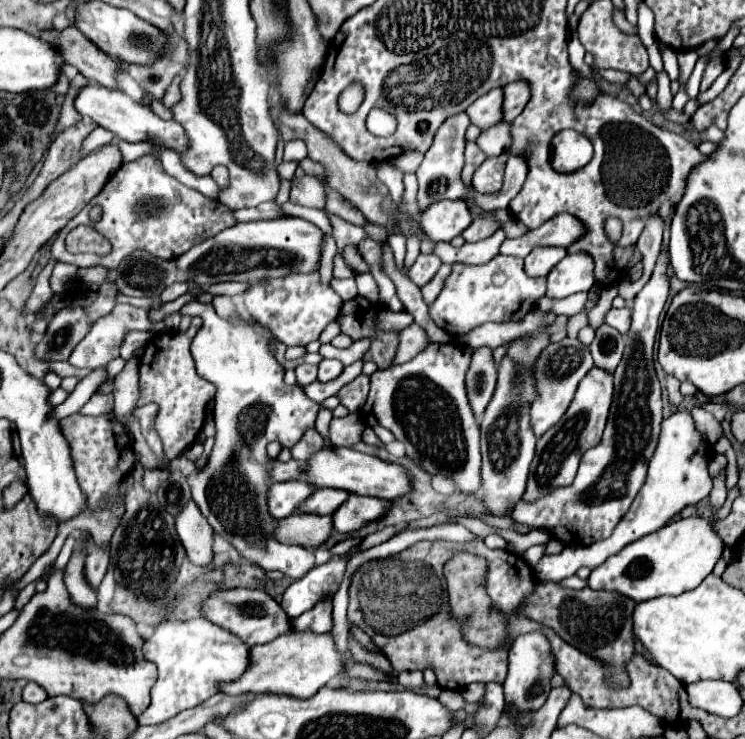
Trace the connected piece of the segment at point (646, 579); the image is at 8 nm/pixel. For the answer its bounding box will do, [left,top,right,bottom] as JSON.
[588,517,724,601]

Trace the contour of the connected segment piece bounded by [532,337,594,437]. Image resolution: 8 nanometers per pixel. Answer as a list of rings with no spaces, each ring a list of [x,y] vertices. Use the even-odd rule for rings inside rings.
[[[562,339],[560,343],[550,343],[540,359],[536,361],[536,385],[538,385],[538,399],[532,405],[532,429],[536,437],[542,437],[552,425],[556,425],[564,411],[568,409],[578,383],[584,379],[584,375],[594,367],[590,349],[586,351],[586,345],[578,339]]]

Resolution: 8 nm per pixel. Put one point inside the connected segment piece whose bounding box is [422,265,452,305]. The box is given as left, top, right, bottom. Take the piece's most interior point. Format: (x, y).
(431, 290)

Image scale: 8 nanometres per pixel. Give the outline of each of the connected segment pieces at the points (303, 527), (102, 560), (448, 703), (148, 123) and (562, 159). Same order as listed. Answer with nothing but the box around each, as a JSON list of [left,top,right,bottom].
[[276,513,332,549],[86,545,108,589],[438,689,477,717],[74,85,188,153],[552,129,592,173]]

